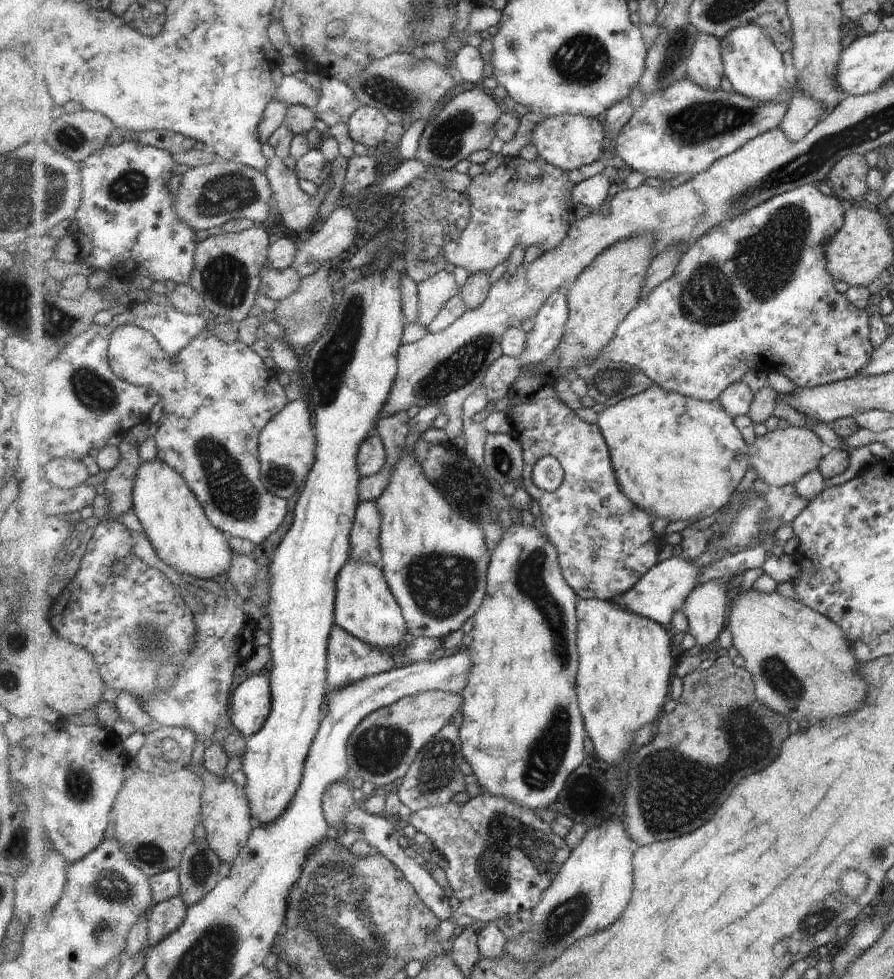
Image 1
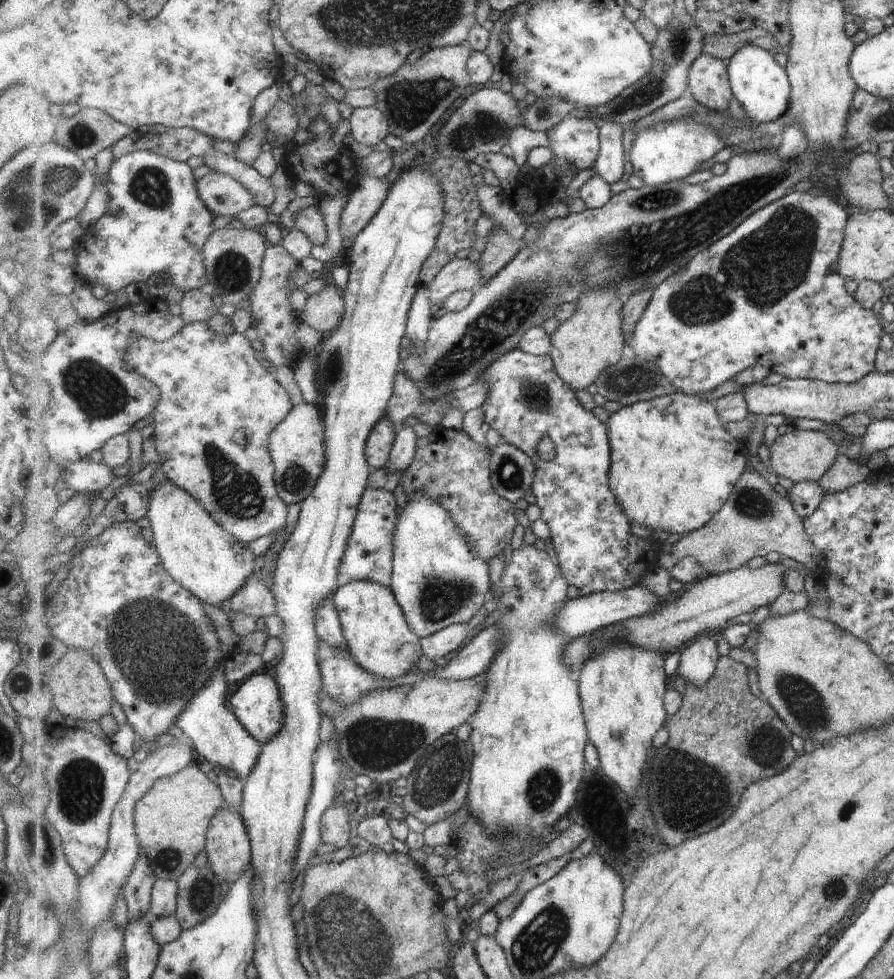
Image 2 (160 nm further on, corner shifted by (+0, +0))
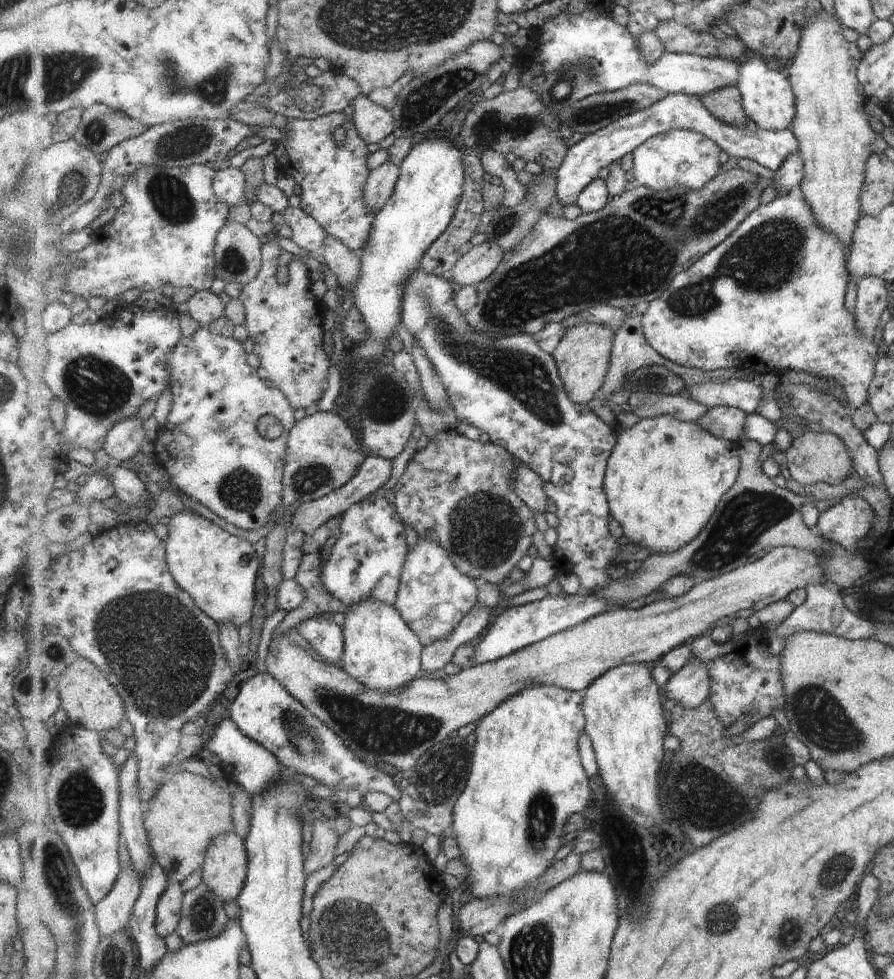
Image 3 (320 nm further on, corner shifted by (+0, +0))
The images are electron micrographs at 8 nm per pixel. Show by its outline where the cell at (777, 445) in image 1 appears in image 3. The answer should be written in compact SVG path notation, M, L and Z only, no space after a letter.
M807 431L802 435L794 436L791 446L785 450L785 455L791 478L801 484L812 485L824 482L828 485L836 485L854 474L854 466L847 446L838 435L829 431Z

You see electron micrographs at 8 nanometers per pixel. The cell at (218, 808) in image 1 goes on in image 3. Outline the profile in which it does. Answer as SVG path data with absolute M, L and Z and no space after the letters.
M235 831L223 833L210 844L201 882L223 902L236 901L246 885L249 865L246 842Z

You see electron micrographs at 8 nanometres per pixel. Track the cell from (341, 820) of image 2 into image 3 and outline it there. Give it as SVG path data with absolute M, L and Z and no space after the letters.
M325 818L324 822L314 822L313 835L310 840L311 852L309 858L307 858L307 864L305 864L305 870L307 870L307 876L329 866L335 858L335 846L339 841L339 835L336 831L336 820L329 820Z

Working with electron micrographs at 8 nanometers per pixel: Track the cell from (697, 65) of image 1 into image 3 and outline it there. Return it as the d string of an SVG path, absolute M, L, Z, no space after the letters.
M737 87L719 89L701 97L707 110L711 111L723 124L745 129L749 117L744 112L744 102L741 91Z

